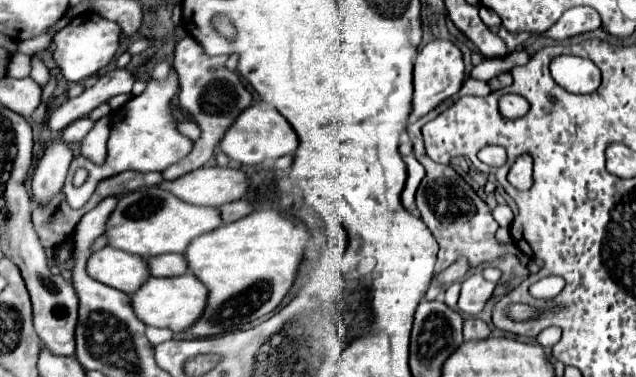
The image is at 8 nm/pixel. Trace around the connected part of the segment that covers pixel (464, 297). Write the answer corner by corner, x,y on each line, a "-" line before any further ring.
479,274
469,276
463,282
463,288
461,288
461,298
459,298
459,304
457,304
459,310
463,314
477,316
483,310
489,296
493,294
493,288
495,288
495,284
487,282
483,276
479,276

